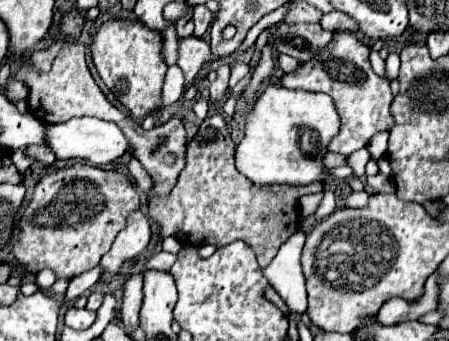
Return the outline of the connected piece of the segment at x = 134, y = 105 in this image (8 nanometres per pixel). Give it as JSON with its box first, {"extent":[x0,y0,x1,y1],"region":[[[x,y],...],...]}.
{"extent":[90,19,166,119],"region":[[[110,19],[94,35],[90,45],[90,55],[98,75],[106,87],[116,95],[116,99],[132,113],[134,119],[144,119],[156,107],[162,107],[162,85],[166,75],[166,63],[160,55],[162,35],[148,29],[140,21],[130,19]]]}

